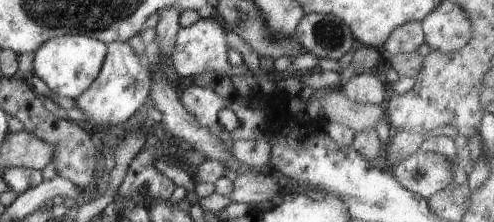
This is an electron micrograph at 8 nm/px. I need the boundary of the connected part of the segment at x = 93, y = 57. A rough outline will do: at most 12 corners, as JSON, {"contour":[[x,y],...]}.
{"contour":[[86,35],[46,41],[33,73],[76,100],[100,74],[107,45]]}

